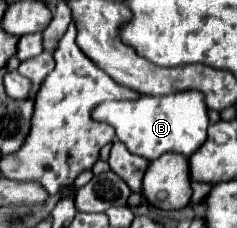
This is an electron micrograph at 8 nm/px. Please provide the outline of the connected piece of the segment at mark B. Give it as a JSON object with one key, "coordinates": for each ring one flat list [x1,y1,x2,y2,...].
{"coordinates":[[177,92,169,96,143,96,139,100,103,102,93,110,93,118,111,124,117,138,129,148,129,152,137,156,157,160,167,152,175,152,189,158,207,140,207,110,209,108,201,92]]}

